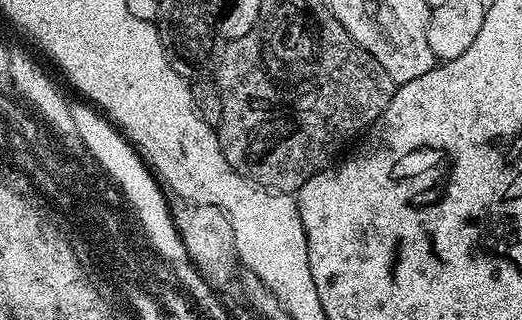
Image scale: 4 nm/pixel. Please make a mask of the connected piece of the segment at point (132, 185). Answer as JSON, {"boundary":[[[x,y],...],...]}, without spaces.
{"boundary":[[[88,105],[86,110],[81,110],[81,114],[77,114],[77,126],[81,126],[85,142],[89,142],[93,150],[97,150],[97,158],[101,158],[101,162],[105,162],[105,166],[109,166],[109,170],[113,170],[117,178],[121,178],[119,188],[125,186],[125,190],[129,190],[129,199],[133,198],[132,202],[137,202],[136,209],[141,210],[140,218],[145,218],[145,226],[149,226],[148,232],[153,234],[153,242],[157,242],[157,246],[161,246],[161,250],[165,250],[165,254],[169,254],[173,262],[181,262],[181,258],[188,258],[187,251],[181,254],[181,249],[185,246],[169,214],[166,191],[159,185],[158,179],[151,173],[150,167],[134,149],[129,139],[92,105]]]}

